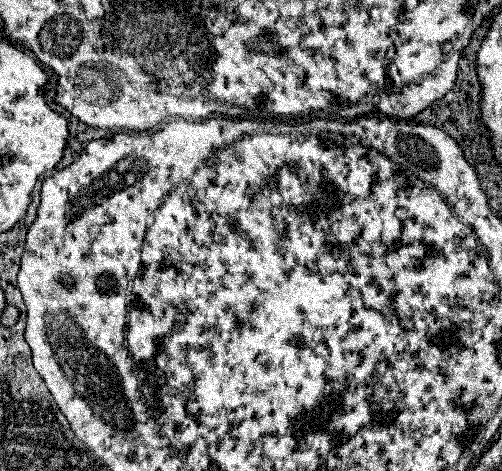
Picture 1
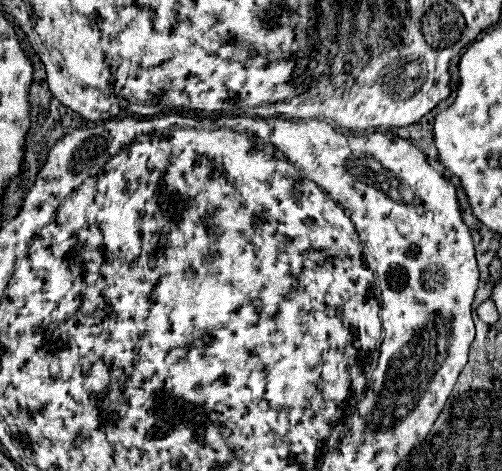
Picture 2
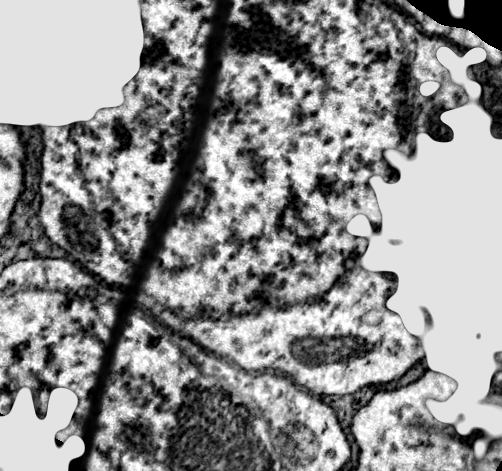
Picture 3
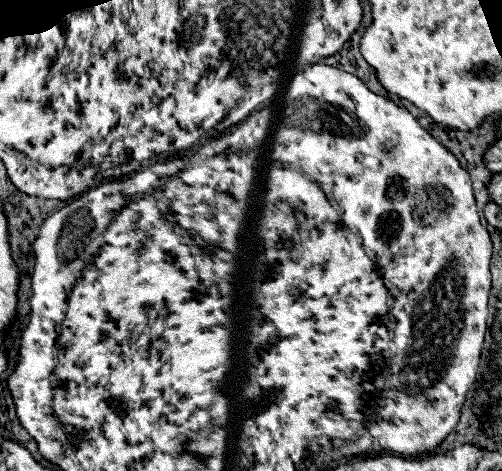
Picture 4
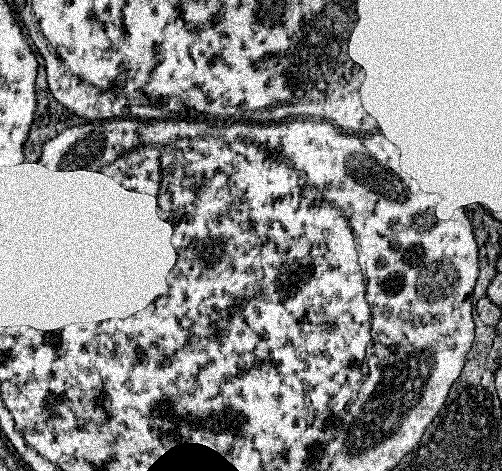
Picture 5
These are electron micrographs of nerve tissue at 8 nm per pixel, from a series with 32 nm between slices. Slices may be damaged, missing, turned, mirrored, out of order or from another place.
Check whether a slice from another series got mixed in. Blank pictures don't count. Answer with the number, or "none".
none

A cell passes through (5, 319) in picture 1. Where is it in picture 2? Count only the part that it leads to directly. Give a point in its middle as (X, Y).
(487, 313)

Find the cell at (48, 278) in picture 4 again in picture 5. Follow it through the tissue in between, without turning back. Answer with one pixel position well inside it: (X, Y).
(136, 414)

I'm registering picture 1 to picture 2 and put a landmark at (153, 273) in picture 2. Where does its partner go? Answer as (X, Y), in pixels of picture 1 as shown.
(345, 267)

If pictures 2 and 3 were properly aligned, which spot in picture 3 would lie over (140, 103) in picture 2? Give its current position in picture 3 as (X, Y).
(112, 302)

